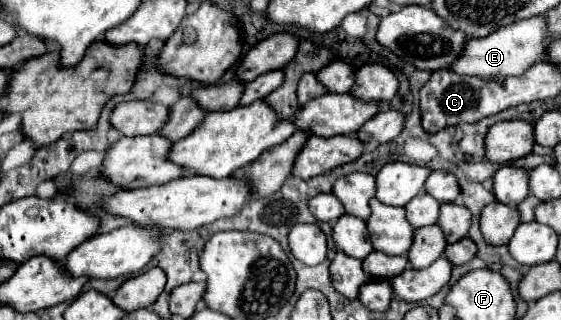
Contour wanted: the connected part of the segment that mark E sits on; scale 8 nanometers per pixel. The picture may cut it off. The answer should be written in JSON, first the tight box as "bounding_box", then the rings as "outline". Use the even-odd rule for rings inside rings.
{"bounding_box":[453,17,545,79],"outline":[[[533,17],[517,21],[509,27],[501,27],[493,35],[483,39],[469,39],[465,41],[465,51],[461,51],[461,59],[453,63],[453,71],[463,75],[477,75],[481,79],[505,79],[509,75],[523,75],[533,63],[545,59],[545,17]]]}

